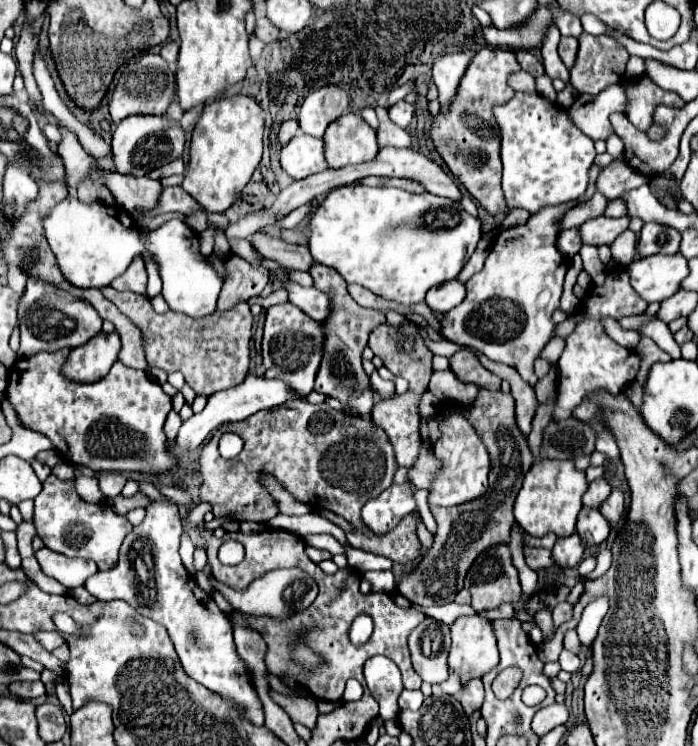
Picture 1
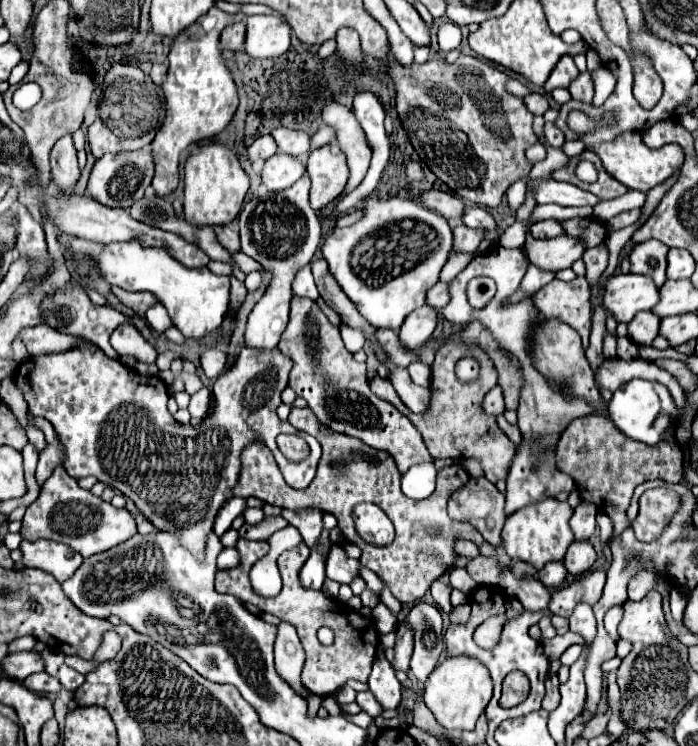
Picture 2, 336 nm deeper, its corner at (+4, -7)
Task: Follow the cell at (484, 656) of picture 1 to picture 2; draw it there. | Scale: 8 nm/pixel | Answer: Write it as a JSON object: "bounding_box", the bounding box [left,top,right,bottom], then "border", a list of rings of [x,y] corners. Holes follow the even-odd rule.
{"bounding_box":[425,656,493,730],"border":[[[471,656],[445,658],[435,666],[429,680],[425,682],[425,704],[447,730],[473,730],[479,714],[485,710],[493,694],[493,680],[489,670]]]}

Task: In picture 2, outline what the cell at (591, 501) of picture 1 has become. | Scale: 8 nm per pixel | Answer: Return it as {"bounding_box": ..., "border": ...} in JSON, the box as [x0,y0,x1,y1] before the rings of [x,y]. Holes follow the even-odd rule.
{"bounding_box":[571,502,597,540],"border":[[[581,502],[575,508],[575,514],[571,516],[571,530],[575,534],[575,540],[587,540],[595,532],[595,516],[597,516],[597,506],[589,502]]]}

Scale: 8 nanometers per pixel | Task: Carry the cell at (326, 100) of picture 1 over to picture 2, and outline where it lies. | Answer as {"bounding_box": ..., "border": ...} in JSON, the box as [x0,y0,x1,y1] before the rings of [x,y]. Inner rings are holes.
{"bounding_box":[273,128,311,156],"border":[[[275,128],[273,138],[279,146],[279,152],[291,154],[291,156],[307,156],[311,148],[311,134],[303,130],[289,130],[289,128]]]}

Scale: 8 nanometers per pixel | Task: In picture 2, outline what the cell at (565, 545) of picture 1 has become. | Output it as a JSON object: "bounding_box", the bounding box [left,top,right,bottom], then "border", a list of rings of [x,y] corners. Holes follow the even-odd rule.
{"bounding_box":[537,562,567,588],"border":[[[549,562],[545,564],[537,574],[537,580],[541,580],[547,588],[559,588],[567,576],[563,562]]]}

